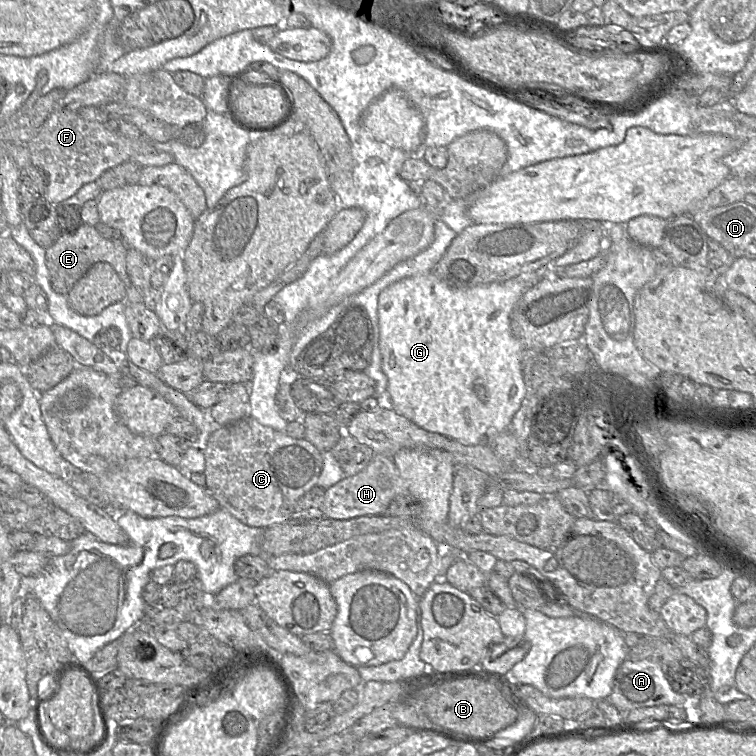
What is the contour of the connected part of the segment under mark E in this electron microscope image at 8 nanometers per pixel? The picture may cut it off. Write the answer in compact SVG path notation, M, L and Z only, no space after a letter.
M83 223L73 233L62 233L50 247L46 248L45 261L53 290L67 295L72 287L82 278L92 265L98 262L109 263L116 271L126 289L131 281L126 269L128 247L123 239L106 239L95 226Z

